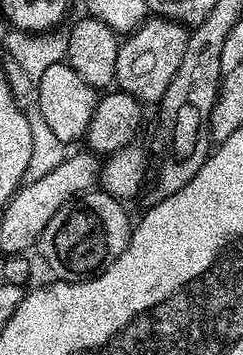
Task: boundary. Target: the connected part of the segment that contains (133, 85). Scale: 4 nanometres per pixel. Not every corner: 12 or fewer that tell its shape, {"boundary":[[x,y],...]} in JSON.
{"boundary":[[156,16],[118,45],[116,89],[160,103],[189,30]]}

